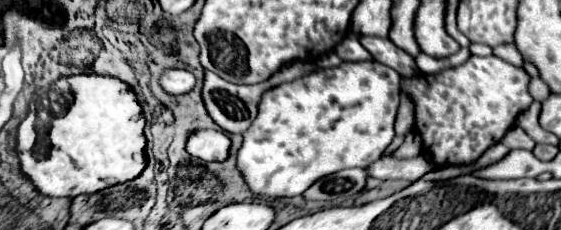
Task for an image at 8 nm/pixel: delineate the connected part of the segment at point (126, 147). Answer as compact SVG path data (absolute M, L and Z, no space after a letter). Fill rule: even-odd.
M74 74L64 76L54 82L42 94L38 94L38 104L32 102L26 120L18 128L18 156L22 162L22 172L34 182L34 186L44 196L66 196L76 198L78 194L94 194L114 184L122 184L140 176L146 168L146 134L144 134L144 112L142 106L132 92L132 88L114 76L100 76L100 74ZM40 108L50 108L50 132L48 124L38 126Z

